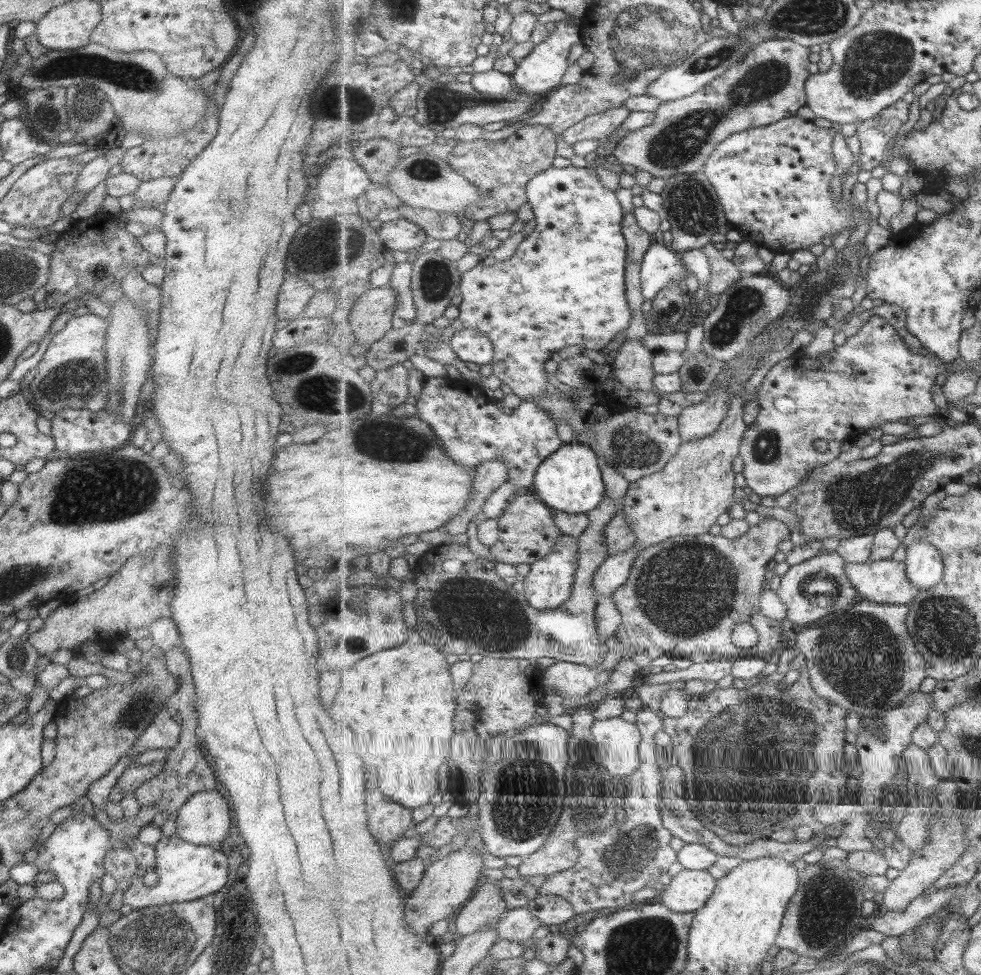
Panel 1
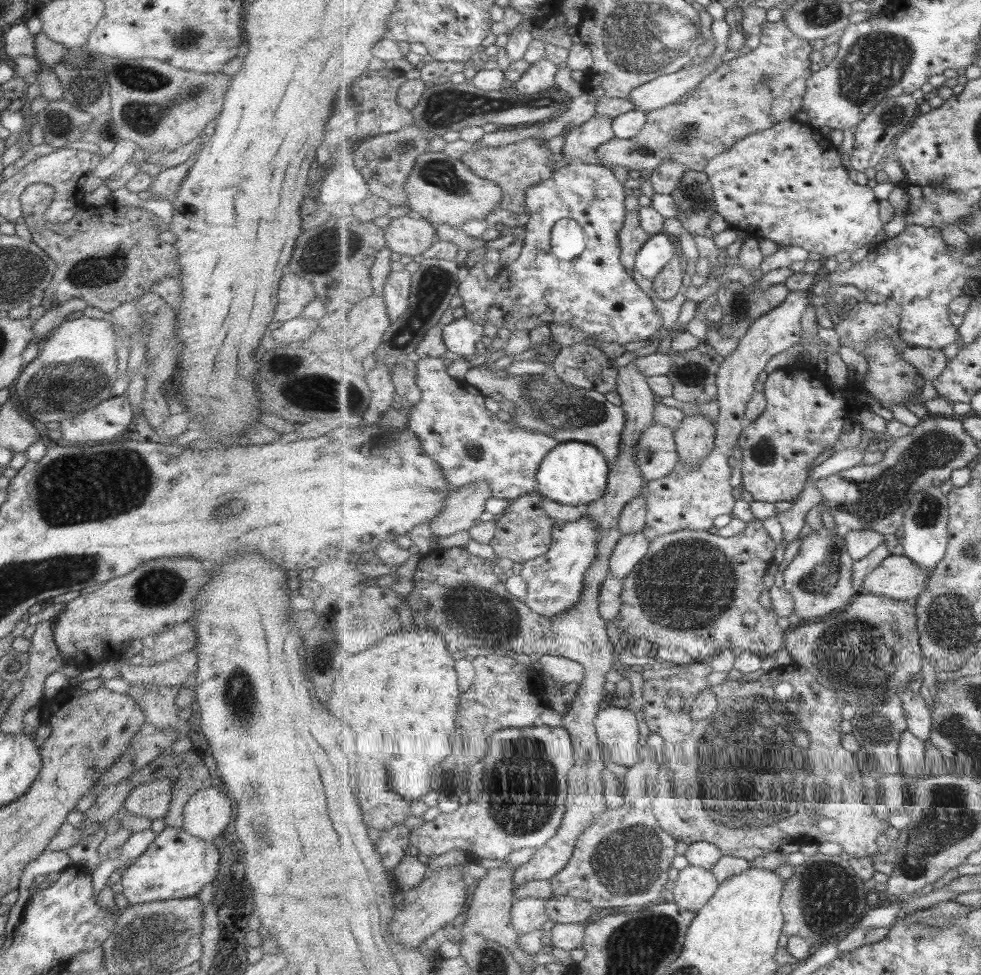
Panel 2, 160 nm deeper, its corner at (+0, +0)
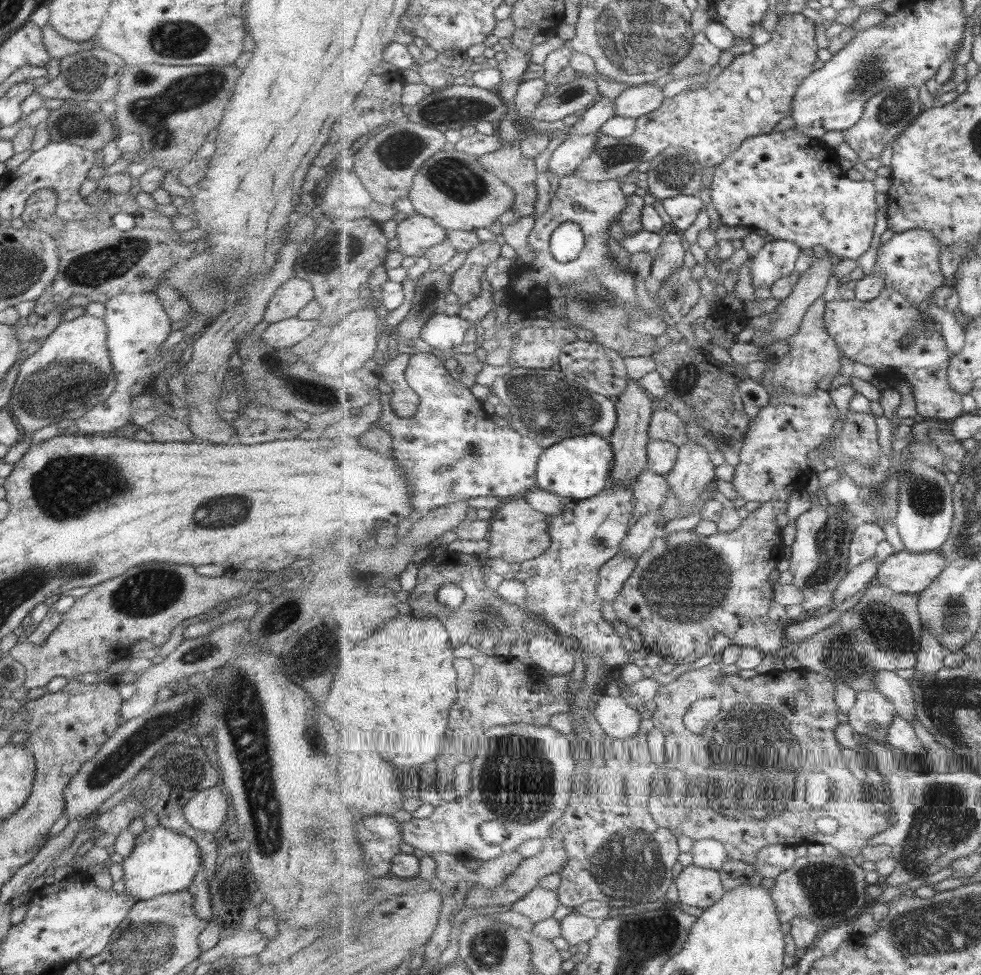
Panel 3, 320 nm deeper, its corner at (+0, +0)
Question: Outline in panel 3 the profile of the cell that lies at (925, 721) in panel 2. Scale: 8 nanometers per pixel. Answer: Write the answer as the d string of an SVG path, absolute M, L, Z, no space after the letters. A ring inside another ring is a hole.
M894 671L876 672L876 674L877 691L891 700L891 703L897 708L899 716L909 721L918 720L915 694L913 694L913 687L909 681L897 676L897 672Z

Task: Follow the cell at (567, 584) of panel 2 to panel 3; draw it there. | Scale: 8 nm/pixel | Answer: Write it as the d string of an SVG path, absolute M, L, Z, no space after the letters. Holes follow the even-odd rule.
M633 482L629 484L612 483L599 496L589 500L568 500L563 508L563 512L557 516L550 516L548 526L549 536L552 538L551 546L541 556L520 563L521 572L525 572L527 577L523 580L526 584L527 606L529 610L539 615L545 620L549 620L552 626L562 635L578 638L586 654L600 656L609 667L621 666L629 661L629 655L623 649L621 636L615 632L615 628L605 618L601 612L601 606L605 603L599 596L598 586L600 581L600 568L617 556L622 551L622 544L630 534L630 528L634 522L634 510L636 510L635 492L633 492Z

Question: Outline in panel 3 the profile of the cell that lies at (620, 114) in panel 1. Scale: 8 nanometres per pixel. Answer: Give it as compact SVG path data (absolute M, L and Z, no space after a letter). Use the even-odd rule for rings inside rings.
M601 132L593 134L569 134L553 153L549 161L550 172L561 179L573 174L594 149L596 140Z

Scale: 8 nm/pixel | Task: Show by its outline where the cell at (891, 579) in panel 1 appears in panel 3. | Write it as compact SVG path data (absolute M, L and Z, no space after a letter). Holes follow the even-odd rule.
M941 549L922 553L902 550L879 567L876 582L897 592L922 593L946 570L947 565L947 557Z

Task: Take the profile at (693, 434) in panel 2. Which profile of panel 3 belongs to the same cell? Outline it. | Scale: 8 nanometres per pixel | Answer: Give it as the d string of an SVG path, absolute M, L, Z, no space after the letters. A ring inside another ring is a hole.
M688 440L680 447L678 462L666 477L670 490L673 490L681 501L682 514L691 515L693 503L697 503L710 482L716 480L715 467L709 451L694 440Z

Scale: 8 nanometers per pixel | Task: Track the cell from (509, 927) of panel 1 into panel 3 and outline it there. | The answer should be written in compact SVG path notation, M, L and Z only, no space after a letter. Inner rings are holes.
M538 886L511 908L529 918L529 922L535 925L551 918L557 912L561 904L558 895L556 890Z

